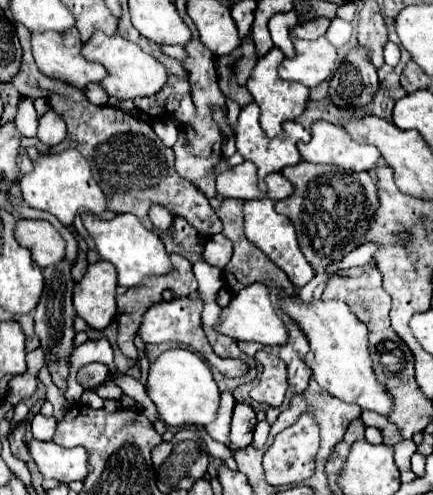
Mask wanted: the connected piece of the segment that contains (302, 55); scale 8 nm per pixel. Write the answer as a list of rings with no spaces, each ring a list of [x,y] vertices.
[[[292,37],[294,57],[284,57],[278,67],[278,75],[286,81],[298,81],[306,87],[316,87],[334,69],[336,49],[324,39],[306,41]]]

